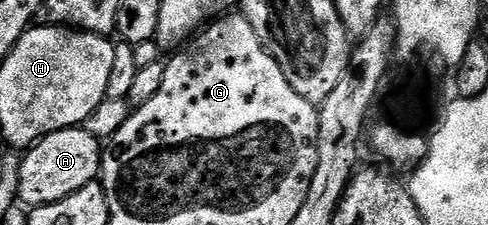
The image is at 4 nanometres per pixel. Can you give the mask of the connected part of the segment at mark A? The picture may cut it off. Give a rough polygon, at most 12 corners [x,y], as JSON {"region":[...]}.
{"region":[[51,132],[22,157],[18,199],[55,204],[98,181],[102,139]]}

